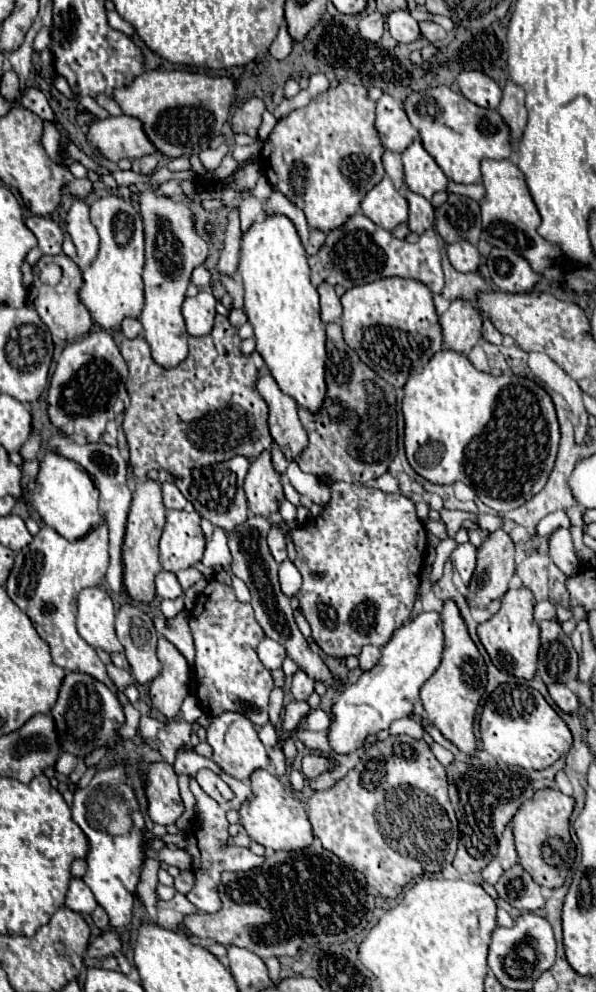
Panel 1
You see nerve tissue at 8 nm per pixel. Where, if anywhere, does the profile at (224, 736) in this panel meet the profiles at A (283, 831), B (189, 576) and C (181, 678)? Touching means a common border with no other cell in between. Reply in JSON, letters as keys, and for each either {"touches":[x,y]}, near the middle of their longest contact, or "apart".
{"A":{"touches":[257,770]},"B":"apart","C":"apart"}

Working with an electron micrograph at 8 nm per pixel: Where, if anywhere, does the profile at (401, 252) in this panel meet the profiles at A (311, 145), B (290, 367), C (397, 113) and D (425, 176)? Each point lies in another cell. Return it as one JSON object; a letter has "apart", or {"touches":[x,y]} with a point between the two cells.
{"A":{"touches":[344,223]},"B":{"touches":[310,273]},"C":"apart","D":"apart"}

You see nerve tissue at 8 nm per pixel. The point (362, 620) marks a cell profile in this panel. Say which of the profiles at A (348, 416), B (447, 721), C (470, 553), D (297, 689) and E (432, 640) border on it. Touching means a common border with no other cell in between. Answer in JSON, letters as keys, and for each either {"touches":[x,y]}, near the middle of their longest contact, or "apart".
{"A":{"touches":[352,483]},"B":"apart","C":"apart","D":"apart","E":{"touches":[394,631]}}

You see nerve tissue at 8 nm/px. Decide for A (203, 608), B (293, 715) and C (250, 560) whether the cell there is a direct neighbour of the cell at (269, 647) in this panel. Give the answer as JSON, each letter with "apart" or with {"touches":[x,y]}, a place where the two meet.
{"A":{"touches":[259,658]},"B":"apart","C":{"touches":[279,643]}}

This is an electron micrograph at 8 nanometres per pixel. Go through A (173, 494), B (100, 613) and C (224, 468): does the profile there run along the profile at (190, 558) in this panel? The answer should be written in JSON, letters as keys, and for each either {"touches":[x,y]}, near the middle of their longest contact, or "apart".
{"A":{"touches":[176,509]},"B":"apart","C":{"touches":[197,512]}}

